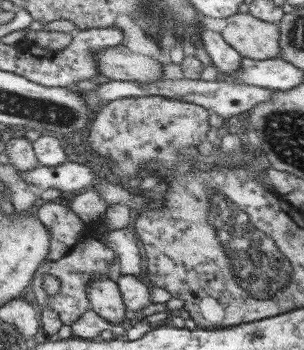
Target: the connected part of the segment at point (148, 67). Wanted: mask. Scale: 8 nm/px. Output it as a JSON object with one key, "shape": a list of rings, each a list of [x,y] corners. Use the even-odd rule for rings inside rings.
{"shape":[[[123,45],[99,50],[94,55],[94,59],[99,62],[102,80],[151,83],[161,80],[165,75],[165,65],[159,63],[157,59],[149,55],[133,53]]]}

